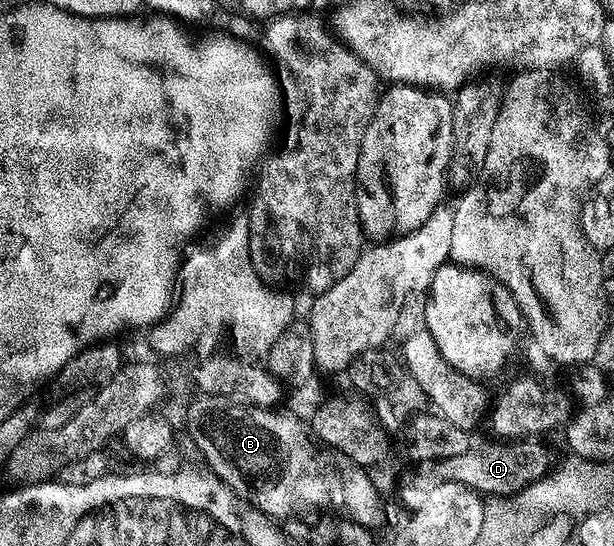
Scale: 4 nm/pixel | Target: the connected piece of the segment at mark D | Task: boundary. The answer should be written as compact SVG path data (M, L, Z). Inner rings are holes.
M493 441L471 445L463 454L452 455L439 461L439 479L466 484L486 496L506 496L526 488L551 469L550 452L544 445L534 444L538 442Z

